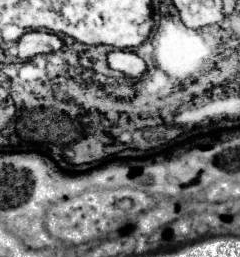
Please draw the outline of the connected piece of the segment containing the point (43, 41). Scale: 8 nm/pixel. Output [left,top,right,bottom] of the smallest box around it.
[19,31,61,61]

